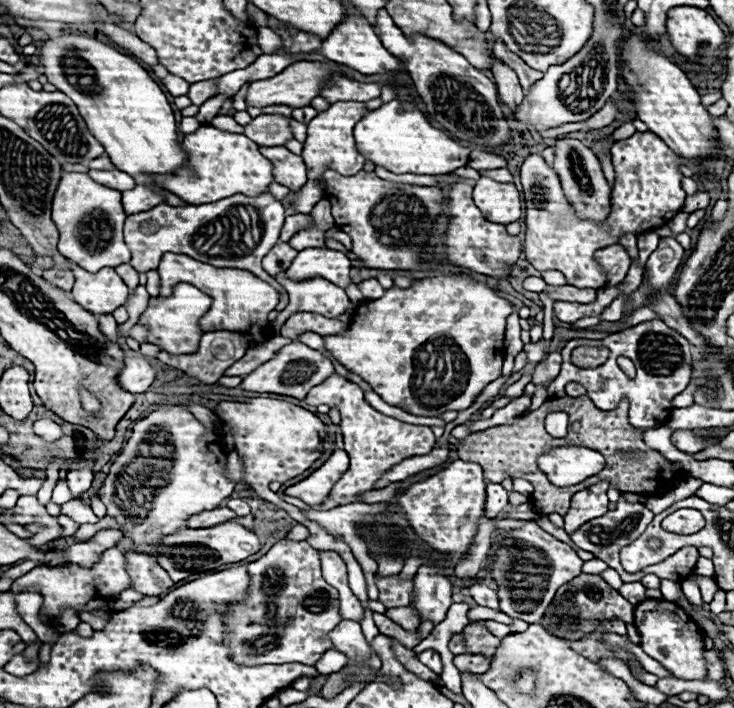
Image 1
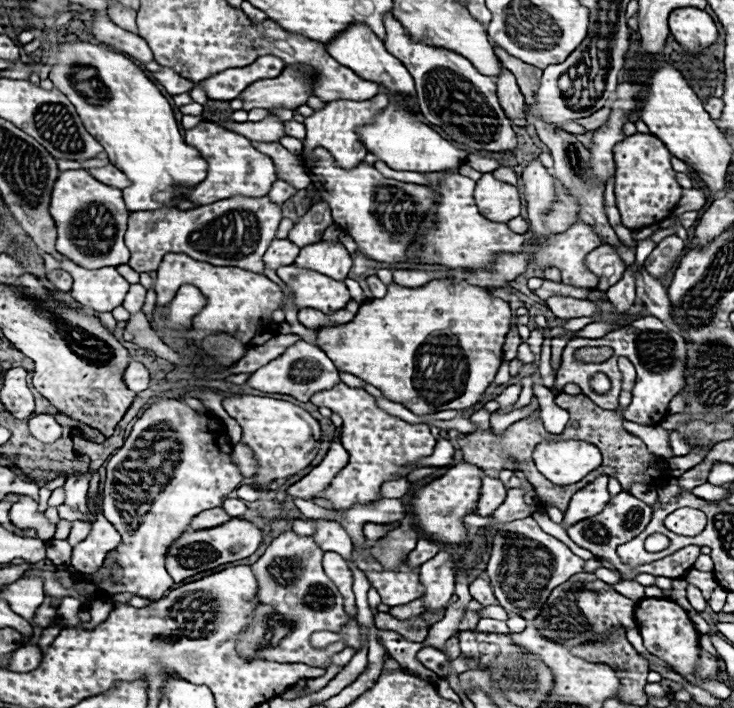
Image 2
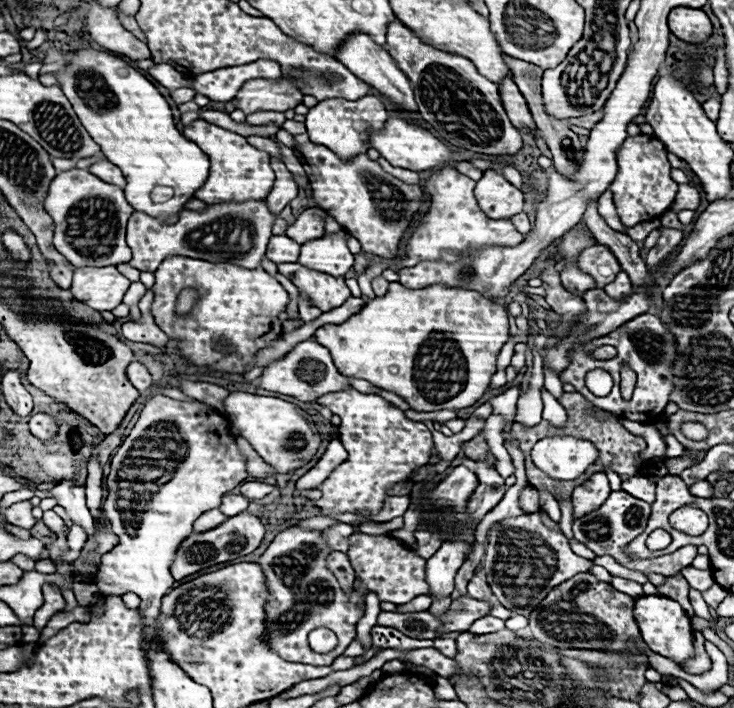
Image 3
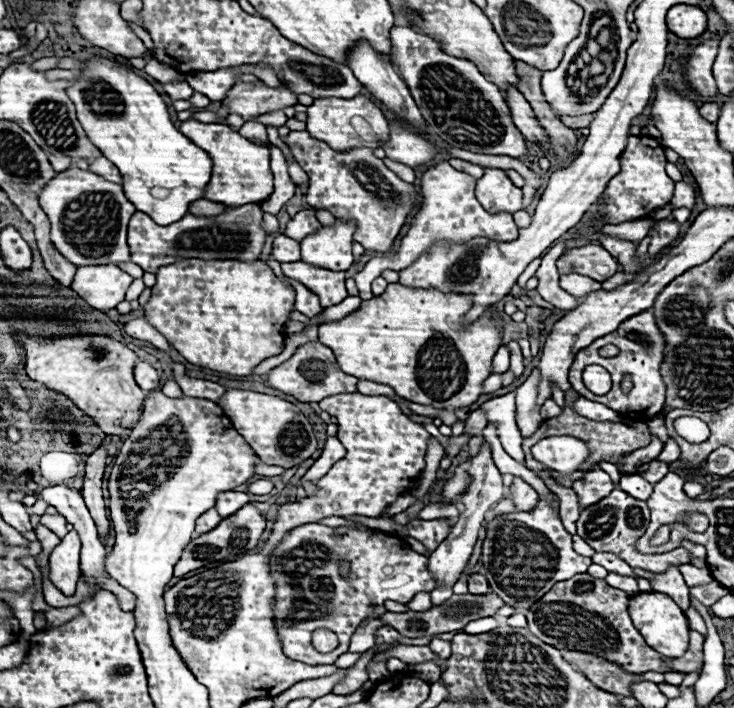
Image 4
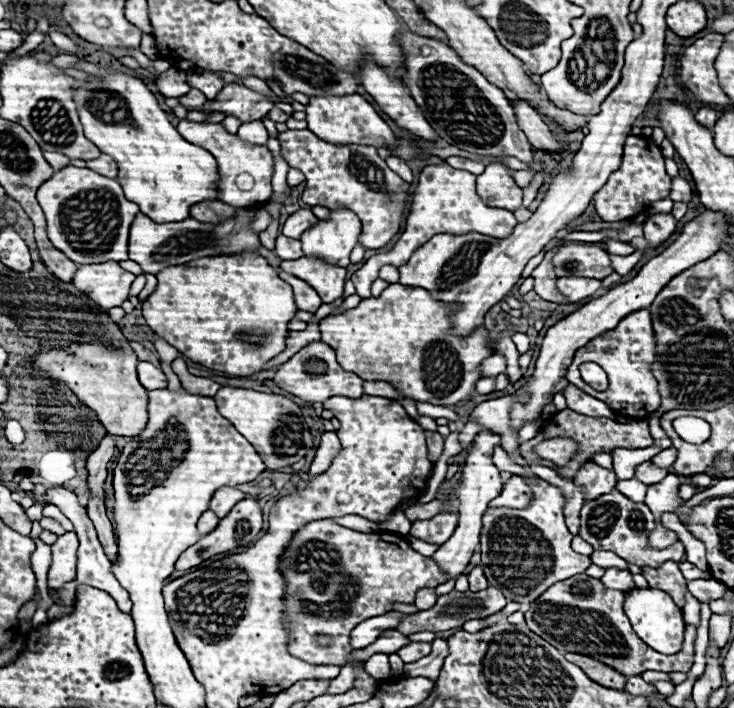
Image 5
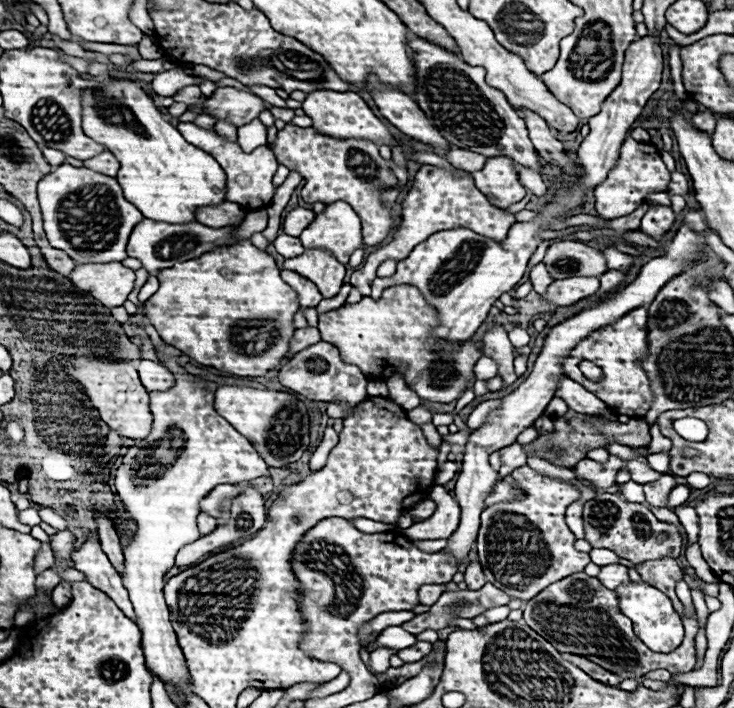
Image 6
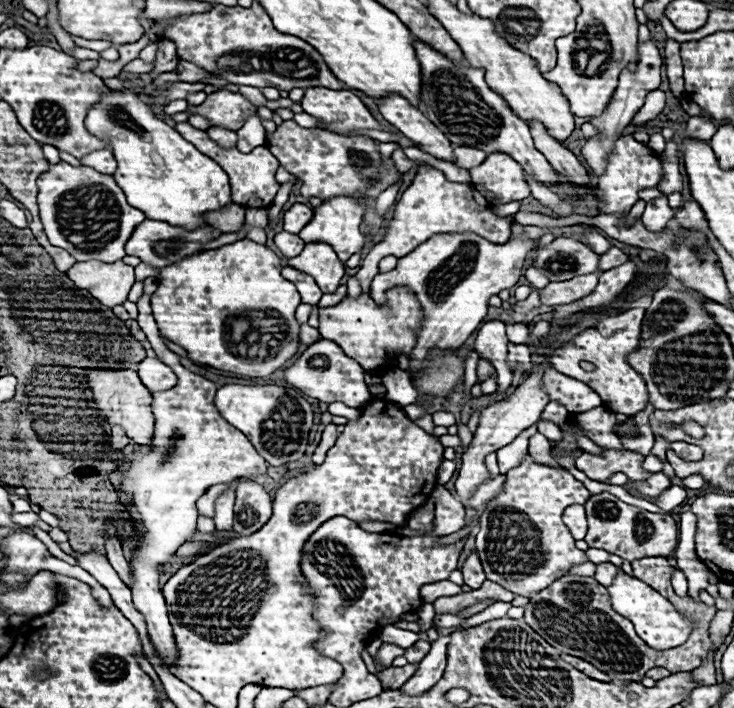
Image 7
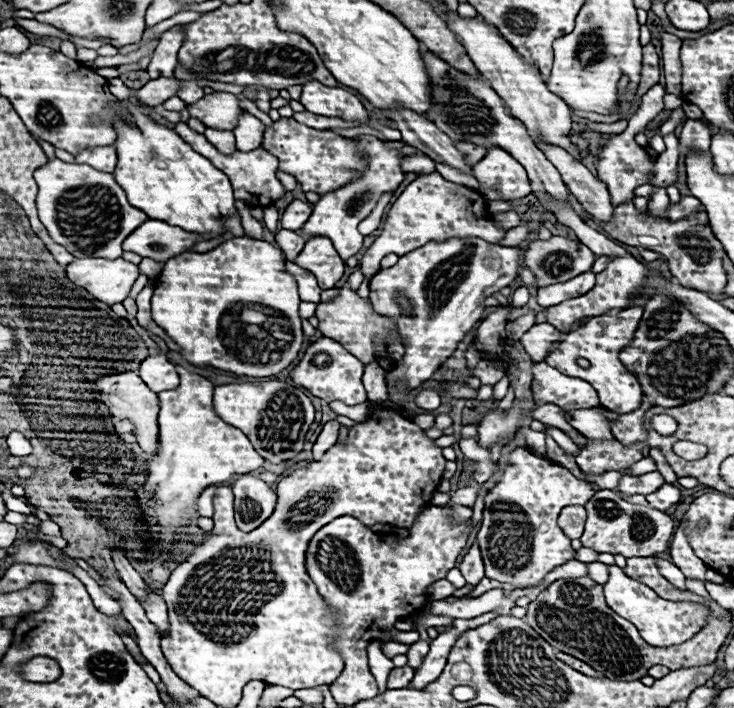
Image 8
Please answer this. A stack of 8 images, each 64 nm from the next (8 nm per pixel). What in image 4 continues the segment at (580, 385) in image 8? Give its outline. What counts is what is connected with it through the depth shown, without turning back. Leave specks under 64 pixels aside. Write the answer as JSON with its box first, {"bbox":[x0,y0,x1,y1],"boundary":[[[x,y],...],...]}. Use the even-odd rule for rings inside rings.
{"bbox":[574,396,620,422],"boundary":[[[582,396],[578,398],[578,402],[574,402],[574,410],[578,410],[578,414],[582,414],[586,418],[594,418],[598,422],[606,422],[606,420],[620,422],[620,416],[614,410],[610,410],[608,406],[602,406],[598,402],[592,402],[588,398],[582,398]]]}

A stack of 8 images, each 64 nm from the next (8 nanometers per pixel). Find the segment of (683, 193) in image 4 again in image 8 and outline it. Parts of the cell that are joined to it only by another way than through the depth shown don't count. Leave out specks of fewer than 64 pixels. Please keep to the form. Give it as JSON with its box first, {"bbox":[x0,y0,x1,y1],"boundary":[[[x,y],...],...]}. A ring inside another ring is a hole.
{"bbox":[650,134,680,188],"boundary":[[[674,134],[664,136],[664,142],[666,142],[666,150],[662,154],[658,154],[658,158],[656,158],[654,176],[650,178],[650,184],[668,188],[668,186],[674,186],[678,180],[676,166],[678,166],[680,152],[678,152],[678,138]]]}

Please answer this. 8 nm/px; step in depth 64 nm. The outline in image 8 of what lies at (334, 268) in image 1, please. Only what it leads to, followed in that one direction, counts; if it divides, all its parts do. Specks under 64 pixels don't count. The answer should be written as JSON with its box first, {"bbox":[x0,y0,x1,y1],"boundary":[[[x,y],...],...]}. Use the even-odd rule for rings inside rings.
{"bbox":[302,136,408,260],"boundary":[[[358,136],[356,140],[368,152],[368,158],[370,158],[370,166],[368,166],[366,174],[362,174],[362,178],[358,178],[358,182],[350,182],[350,186],[344,186],[342,190],[336,190],[334,194],[320,196],[318,204],[314,204],[314,212],[312,212],[310,220],[306,222],[306,226],[302,226],[304,238],[314,238],[314,236],[330,238],[342,260],[348,260],[350,256],[354,256],[364,244],[364,236],[356,228],[358,222],[362,222],[372,212],[372,208],[376,206],[378,198],[384,192],[396,190],[400,186],[400,182],[404,180],[404,172],[400,170],[398,164],[400,164],[400,158],[406,156],[406,148],[408,148],[408,146],[404,146],[400,150],[386,150],[384,142],[374,136]]]}

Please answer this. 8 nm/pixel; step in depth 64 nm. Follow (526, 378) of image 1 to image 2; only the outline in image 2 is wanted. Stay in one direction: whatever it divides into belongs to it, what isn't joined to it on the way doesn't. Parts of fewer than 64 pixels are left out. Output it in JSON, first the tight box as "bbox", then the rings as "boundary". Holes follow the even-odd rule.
{"bbox":[496,384,522,408],"boundary":[[[512,384],[512,386],[508,386],[508,388],[496,398],[496,400],[500,402],[500,408],[508,408],[508,406],[512,406],[512,404],[518,400],[520,390],[522,390],[522,384]]]}

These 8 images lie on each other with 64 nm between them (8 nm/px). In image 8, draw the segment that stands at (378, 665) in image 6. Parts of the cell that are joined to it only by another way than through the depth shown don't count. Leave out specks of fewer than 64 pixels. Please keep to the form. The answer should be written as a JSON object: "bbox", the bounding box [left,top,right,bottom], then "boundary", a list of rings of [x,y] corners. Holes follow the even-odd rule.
{"bbox":[382,640,410,658],"boundary":[[[390,640],[390,642],[386,642],[386,644],[382,646],[382,652],[384,652],[386,658],[394,658],[394,656],[398,656],[398,654],[406,654],[408,648],[410,648],[408,644],[400,644],[400,642]]]}

